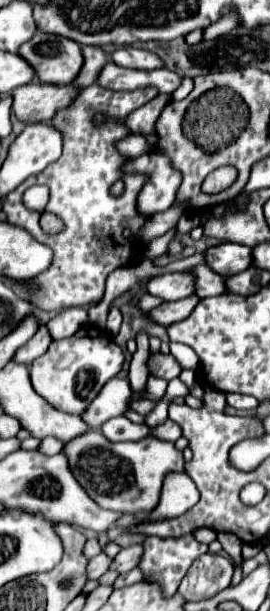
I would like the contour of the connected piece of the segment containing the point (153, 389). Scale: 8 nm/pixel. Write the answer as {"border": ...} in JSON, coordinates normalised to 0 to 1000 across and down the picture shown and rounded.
{"border":[[[552,614],[552,617],[544,617],[537,640],[530,640],[530,643],[493,643],[485,656],[507,656],[507,653],[589,656],[589,653],[596,653],[596,646],[611,643],[611,637],[619,637],[619,624],[596,624],[589,617],[567,617],[567,614]]]}

